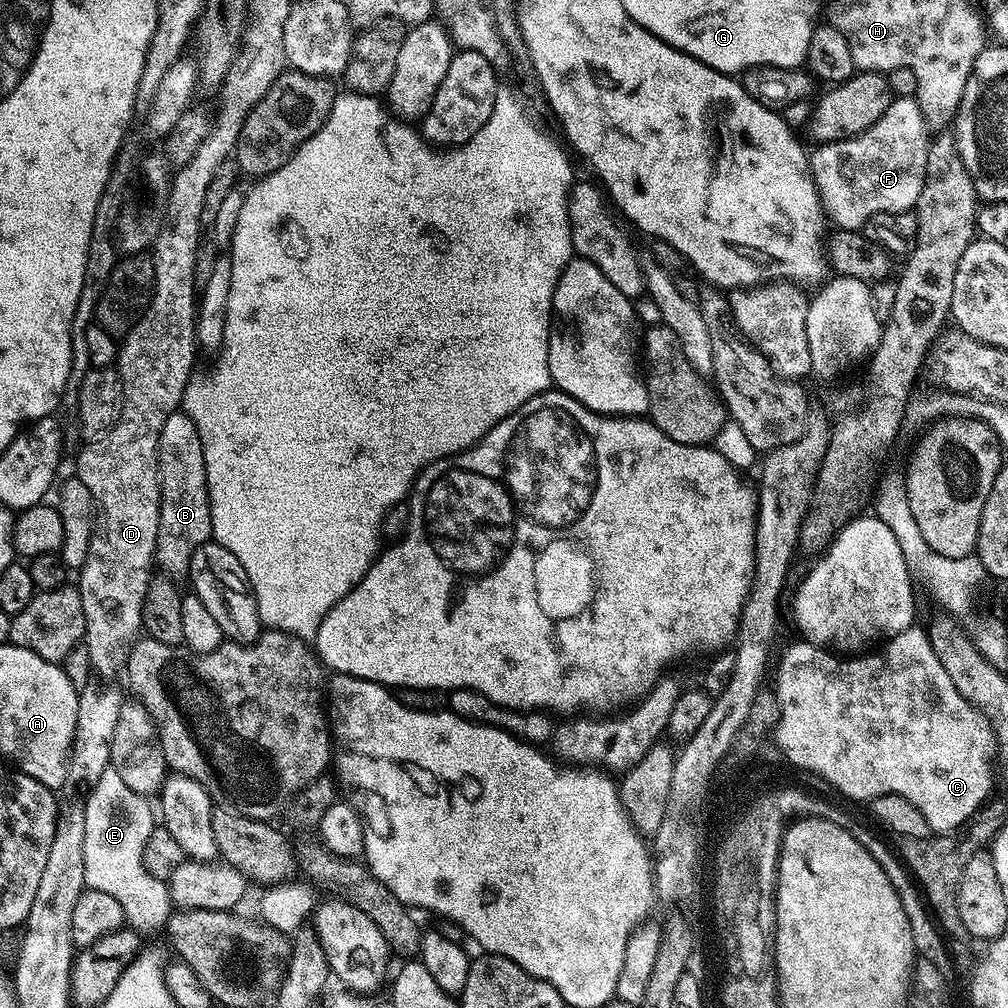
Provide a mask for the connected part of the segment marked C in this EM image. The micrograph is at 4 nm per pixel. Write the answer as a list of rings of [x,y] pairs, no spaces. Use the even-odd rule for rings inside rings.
[[[920,626],[907,628],[905,632],[893,636],[879,650],[872,650],[867,654],[856,654],[851,658],[841,658],[837,653],[818,644],[799,643],[789,646],[776,670],[777,680],[774,691],[776,700],[780,704],[780,720],[777,721],[774,729],[774,741],[775,747],[781,753],[784,751],[783,759],[785,761],[788,759],[796,768],[813,768],[830,787],[837,788],[842,795],[849,796],[852,800],[870,802],[875,796],[891,792],[898,794],[902,798],[906,798],[906,802],[914,802],[914,806],[918,806],[918,810],[922,810],[922,818],[926,818],[933,834],[952,834],[961,826],[967,825],[977,808],[983,805],[990,796],[988,793],[988,764],[990,768],[990,753],[994,748],[992,732],[989,731],[984,719],[974,710],[974,706],[970,706],[970,702],[966,702],[966,698],[962,698],[962,694],[958,694],[954,682],[950,682],[950,674],[946,674],[942,662],[938,662],[938,654],[934,654],[934,650],[930,646],[927,631]]]

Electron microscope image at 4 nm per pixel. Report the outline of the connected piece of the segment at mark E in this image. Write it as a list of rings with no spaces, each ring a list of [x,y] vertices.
[[[109,767],[102,774],[102,778],[98,778],[91,785],[92,793],[88,796],[88,804],[86,803],[86,811],[84,813],[84,817],[86,818],[86,842],[84,843],[84,874],[85,877],[92,878],[92,876],[96,876],[96,880],[94,880],[94,887],[98,890],[102,890],[106,894],[110,894],[110,898],[118,898],[118,902],[122,906],[122,910],[124,911],[124,919],[127,921],[129,925],[134,926],[135,931],[140,934],[145,934],[144,932],[156,932],[165,927],[167,925],[169,918],[172,917],[174,907],[172,905],[171,896],[168,893],[168,885],[163,880],[159,880],[158,878],[154,878],[154,874],[146,874],[146,866],[142,866],[142,846],[146,842],[146,838],[150,838],[150,834],[152,833],[154,827],[154,821],[152,821],[152,816],[154,820],[154,808],[152,808],[147,799],[143,796],[139,796],[137,792],[134,790],[130,790],[130,786],[126,786],[126,782],[122,782],[122,774],[118,774],[118,770],[114,767]]]

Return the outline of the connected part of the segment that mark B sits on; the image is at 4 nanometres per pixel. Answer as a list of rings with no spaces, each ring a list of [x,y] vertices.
[[[182,410],[170,414],[170,418],[166,418],[165,424],[162,425],[162,434],[158,442],[158,470],[160,471],[160,517],[158,518],[158,542],[156,543],[154,564],[159,571],[160,568],[164,571],[161,573],[167,574],[169,577],[187,577],[194,554],[203,544],[212,540],[212,523],[210,522],[210,502],[208,501],[208,483],[206,482],[206,458],[202,458],[202,438],[198,438],[198,426],[194,426],[194,422],[190,422],[190,418]]]

